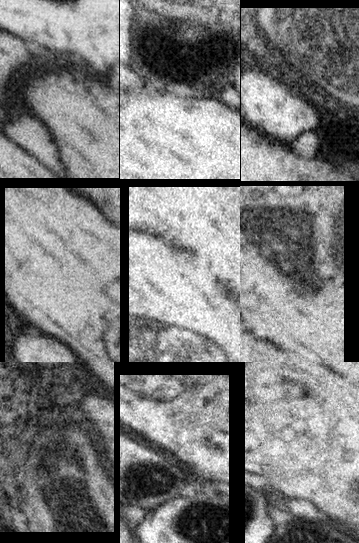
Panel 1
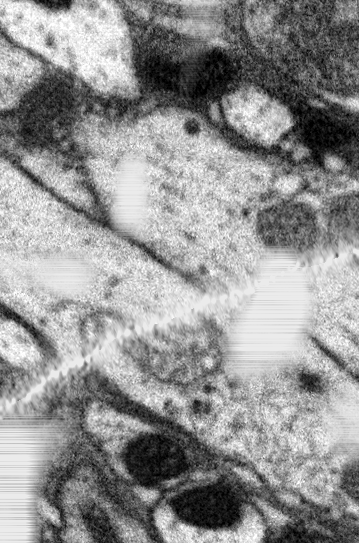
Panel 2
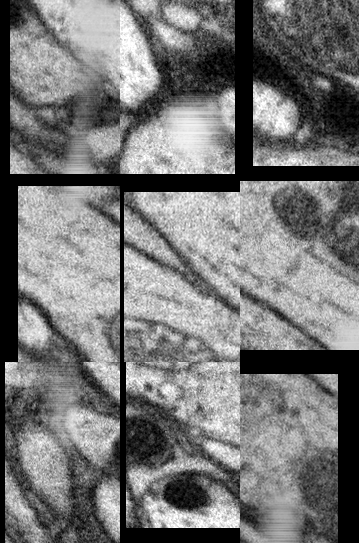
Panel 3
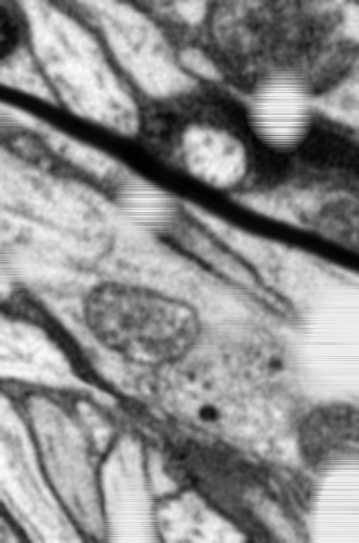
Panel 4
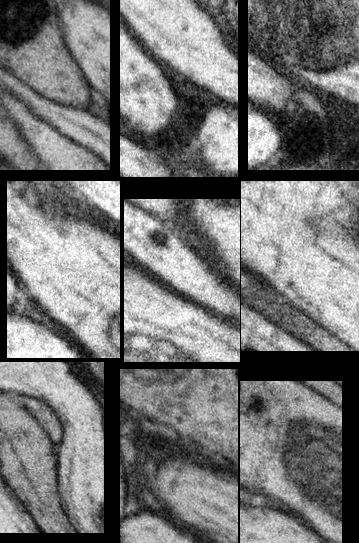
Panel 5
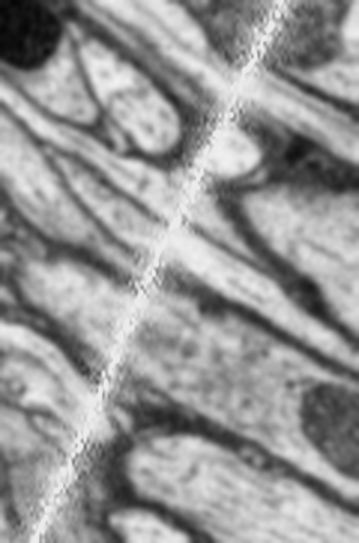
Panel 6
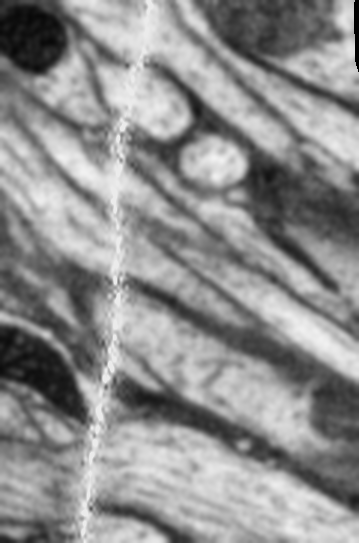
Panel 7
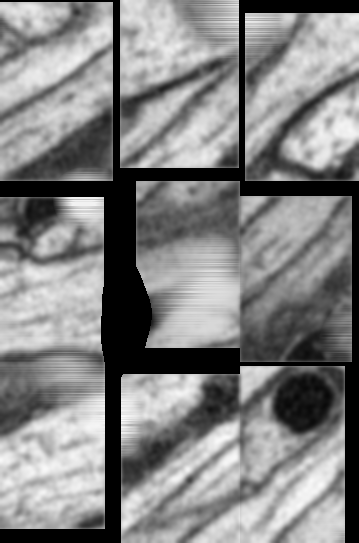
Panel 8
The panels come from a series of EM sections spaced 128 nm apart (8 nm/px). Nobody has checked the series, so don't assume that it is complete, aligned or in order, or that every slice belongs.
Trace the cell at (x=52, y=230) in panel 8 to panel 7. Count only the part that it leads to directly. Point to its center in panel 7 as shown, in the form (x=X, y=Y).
(x=58, y=432)

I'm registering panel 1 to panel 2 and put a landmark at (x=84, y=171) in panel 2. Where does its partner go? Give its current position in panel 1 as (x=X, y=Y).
(x=94, y=164)

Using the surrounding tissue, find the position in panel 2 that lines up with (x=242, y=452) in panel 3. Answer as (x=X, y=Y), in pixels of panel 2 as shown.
(x=275, y=437)

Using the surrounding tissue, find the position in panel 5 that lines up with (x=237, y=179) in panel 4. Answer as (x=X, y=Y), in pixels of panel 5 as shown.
(x=275, y=147)

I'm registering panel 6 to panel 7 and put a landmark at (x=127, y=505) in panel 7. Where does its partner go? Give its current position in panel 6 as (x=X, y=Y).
(x=129, y=506)

